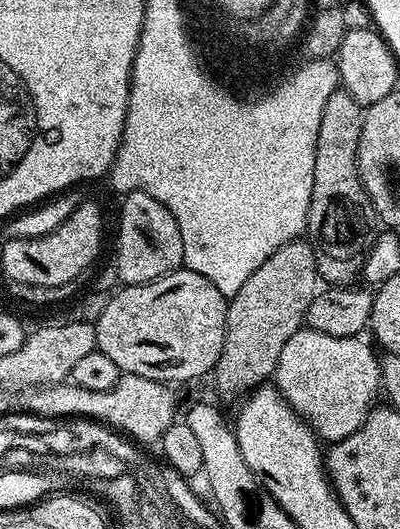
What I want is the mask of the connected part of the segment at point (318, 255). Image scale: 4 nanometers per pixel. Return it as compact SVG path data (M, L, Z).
M345 90L334 92L332 98L324 102L324 114L320 114L305 235L314 251L318 275L330 286L346 286L359 279L375 231L374 209L370 207L370 199L358 173L363 115L363 105L357 104Z

